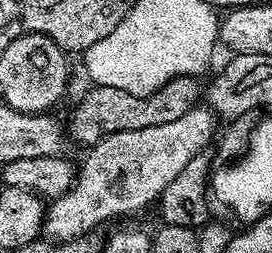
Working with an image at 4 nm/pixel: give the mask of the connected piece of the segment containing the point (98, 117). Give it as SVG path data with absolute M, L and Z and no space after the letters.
M176 76L149 96L135 96L125 90L93 86L84 92L83 99L75 104L72 120L66 127L71 138L77 143L91 145L110 137L119 131L130 129L150 129L150 125L166 125L166 121L178 121L187 111L191 111L202 99L202 83L197 76Z

